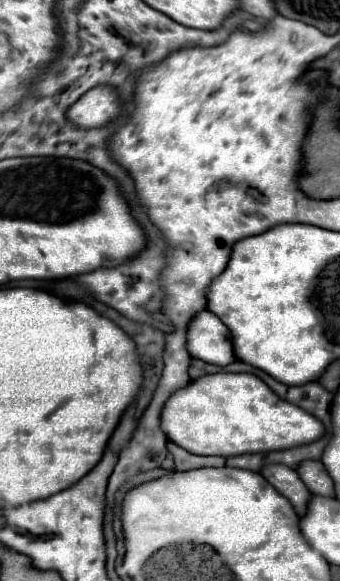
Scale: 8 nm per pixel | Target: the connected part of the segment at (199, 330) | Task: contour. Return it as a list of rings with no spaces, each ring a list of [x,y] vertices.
[[[208,310],[198,312],[190,320],[186,334],[186,348],[190,350],[192,358],[200,358],[204,362],[218,366],[226,366],[236,360],[228,328],[222,324],[220,318],[216,318]]]

